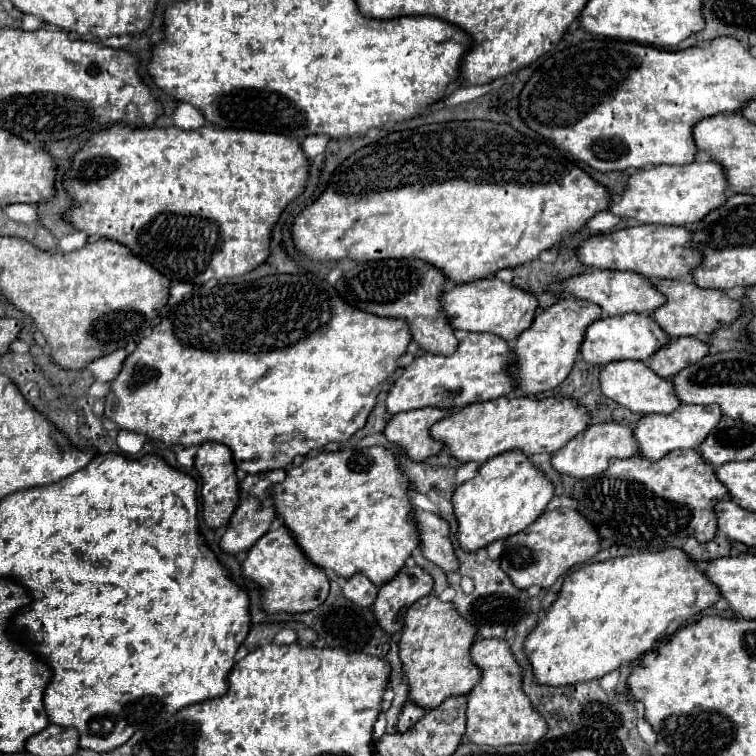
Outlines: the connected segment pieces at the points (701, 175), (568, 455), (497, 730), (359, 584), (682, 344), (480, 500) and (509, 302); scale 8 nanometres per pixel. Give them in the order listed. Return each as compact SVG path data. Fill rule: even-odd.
M694 160L684 166L656 166L632 174L626 182L624 194L610 204L610 212L620 218L634 218L640 224L696 224L710 210L726 200L726 178L718 162Z
M602 422L602 424L588 426L584 432L574 436L564 448L552 454L552 468L558 474L588 478L588 476L604 472L608 468L610 458L630 458L634 454L638 454L638 446L636 446L636 440L632 438L632 428L616 424L616 422Z
M476 640L470 650L474 666L480 670L480 682L466 696L466 734L464 738L472 744L508 746L538 742L546 734L544 718L532 708L530 700L522 692L520 666L516 664L508 644L504 640Z
M356 574L356 576L348 578L344 582L344 586L342 586L342 594L348 600L352 600L358 606L364 606L364 608L368 608L368 606L374 604L376 592L378 592L378 586L374 586L364 574ZM372 588L374 588L374 598L372 598Z
M670 338L664 348L654 352L648 368L662 378L672 378L682 368L698 362L708 354L708 344L698 338Z
M518 450L490 458L484 466L480 466L472 480L460 484L452 494L460 548L466 552L476 552L496 540L506 540L522 532L544 512L552 492L552 482L532 466L528 456Z
M482 278L476 282L456 284L448 288L448 292L440 294L442 308L450 320L454 330L468 330L468 332L492 332L512 344L520 332L524 332L536 312L536 298L512 284L506 284L498 278Z

